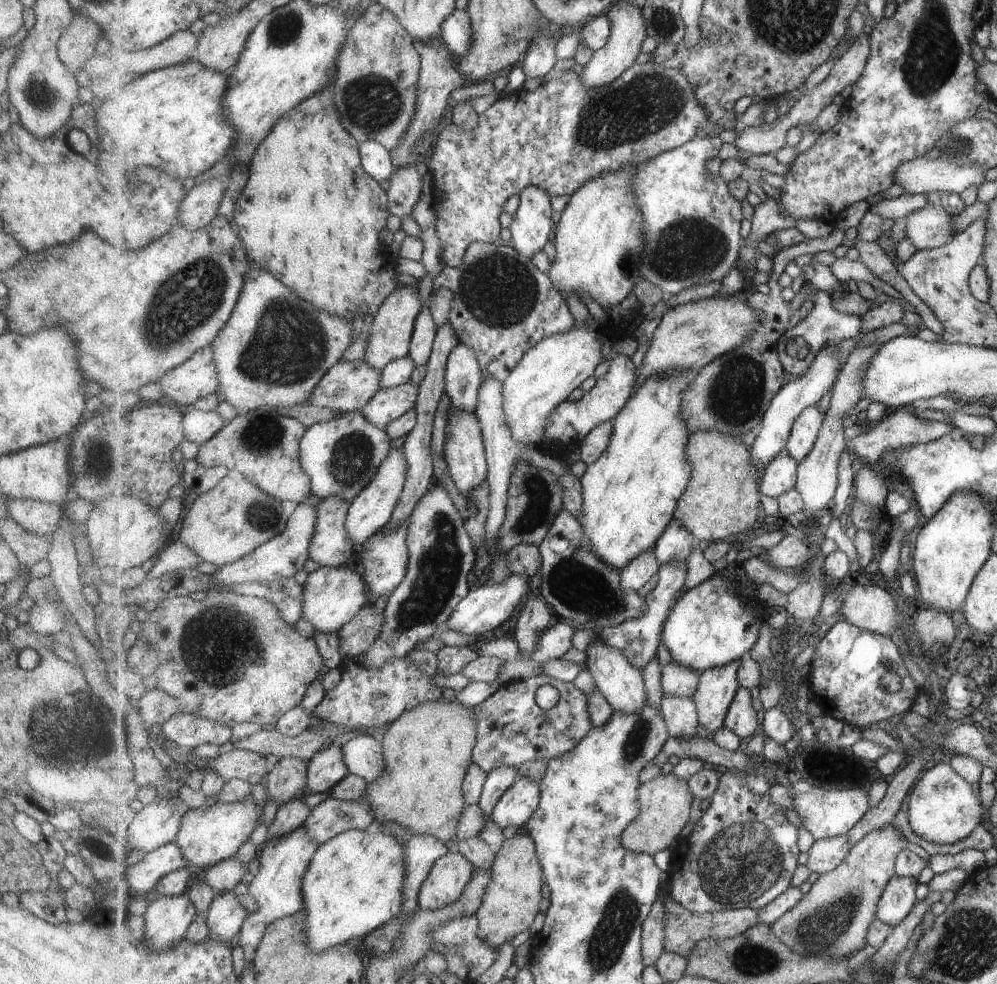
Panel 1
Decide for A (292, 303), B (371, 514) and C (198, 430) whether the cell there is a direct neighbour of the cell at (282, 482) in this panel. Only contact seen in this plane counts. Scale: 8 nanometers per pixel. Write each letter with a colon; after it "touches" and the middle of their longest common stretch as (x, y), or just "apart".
A: touches (256, 409)
B: apart
C: touches (214, 435)

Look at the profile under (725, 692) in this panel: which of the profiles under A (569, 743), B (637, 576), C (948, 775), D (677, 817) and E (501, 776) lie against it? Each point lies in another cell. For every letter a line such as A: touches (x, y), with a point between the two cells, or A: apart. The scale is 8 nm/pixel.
A: apart
B: apart
C: apart
D: apart
E: apart

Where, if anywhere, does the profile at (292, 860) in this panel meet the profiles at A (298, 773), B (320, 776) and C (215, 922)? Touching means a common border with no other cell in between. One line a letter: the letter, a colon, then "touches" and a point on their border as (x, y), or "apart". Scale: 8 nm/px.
A: apart
B: apart
C: touches (243, 922)

